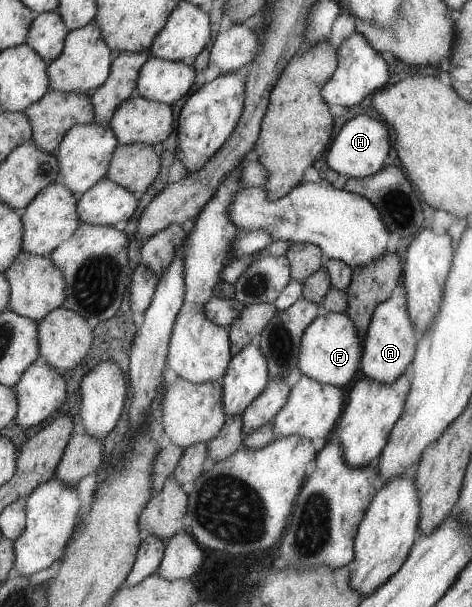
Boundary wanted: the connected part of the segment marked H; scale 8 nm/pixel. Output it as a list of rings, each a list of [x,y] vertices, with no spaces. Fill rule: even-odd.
[[[361,115],[344,124],[328,149],[326,161],[331,169],[341,175],[355,179],[366,178],[379,173],[389,164],[387,157],[391,155],[393,148],[395,149],[390,127],[384,121]]]

